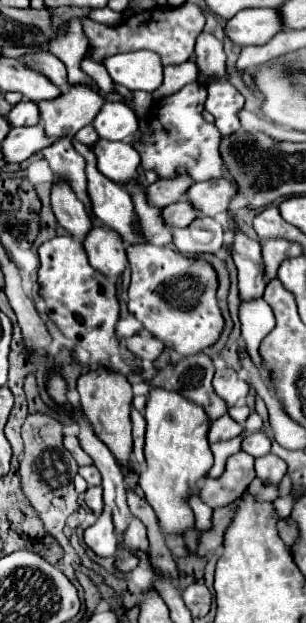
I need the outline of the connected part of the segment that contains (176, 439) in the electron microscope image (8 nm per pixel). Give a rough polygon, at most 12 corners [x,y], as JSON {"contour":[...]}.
{"contour":[[153,387],[139,485],[165,535],[213,465],[209,417]]}

